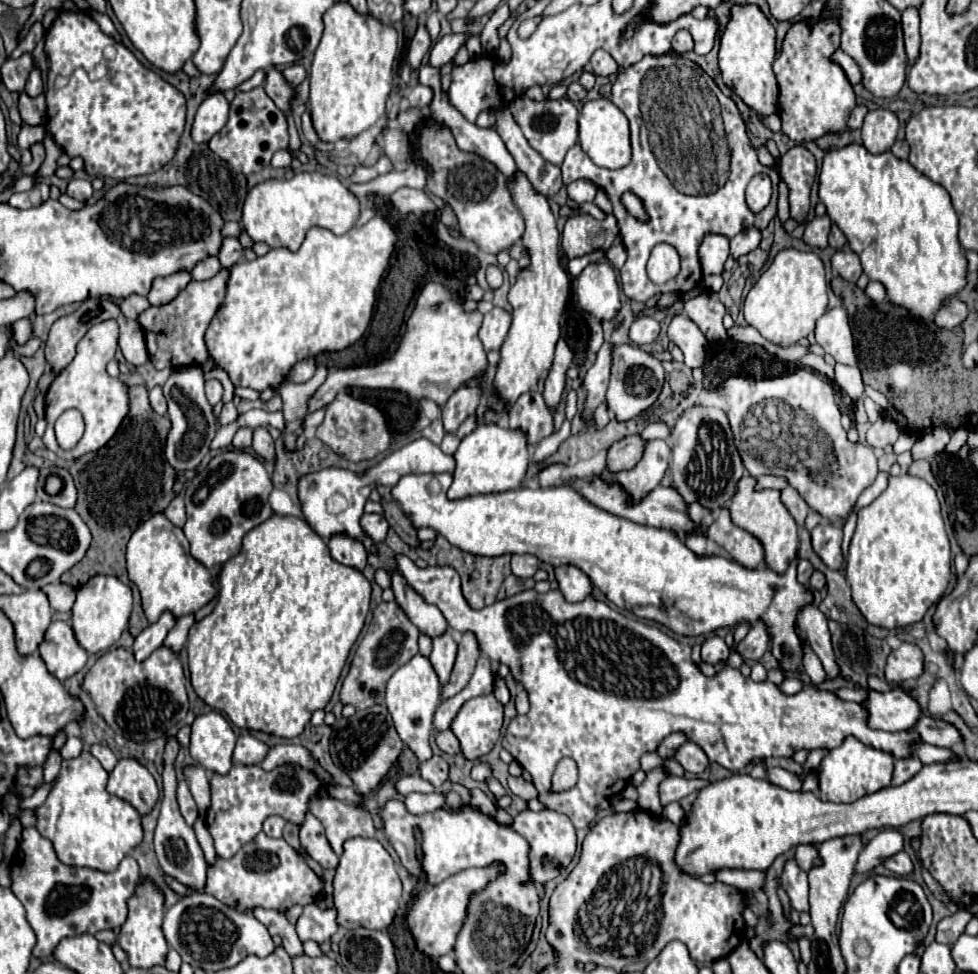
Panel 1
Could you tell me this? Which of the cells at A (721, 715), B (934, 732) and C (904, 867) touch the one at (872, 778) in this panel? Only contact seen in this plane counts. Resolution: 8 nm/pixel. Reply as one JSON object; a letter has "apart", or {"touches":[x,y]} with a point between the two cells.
{"A":{"touches":[864,744]},"B":"apart","C":"apart"}

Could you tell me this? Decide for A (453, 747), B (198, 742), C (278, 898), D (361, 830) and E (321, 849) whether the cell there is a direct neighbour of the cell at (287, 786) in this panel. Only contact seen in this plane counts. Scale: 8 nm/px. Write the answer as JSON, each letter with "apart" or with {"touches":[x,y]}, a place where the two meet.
{"A":"apart","B":{"touches":[223,774]},"C":{"touches":[240,848]},"D":{"touches":[330,797]},"E":{"touches":[304,818]}}

